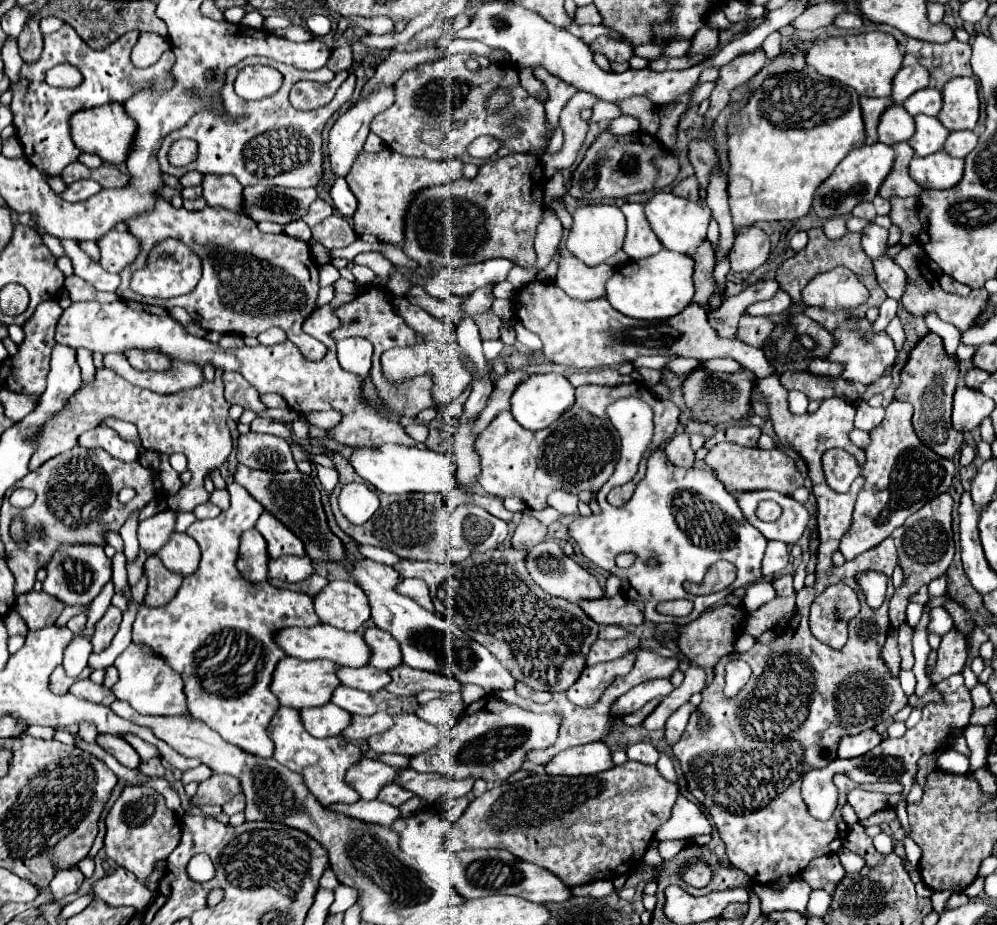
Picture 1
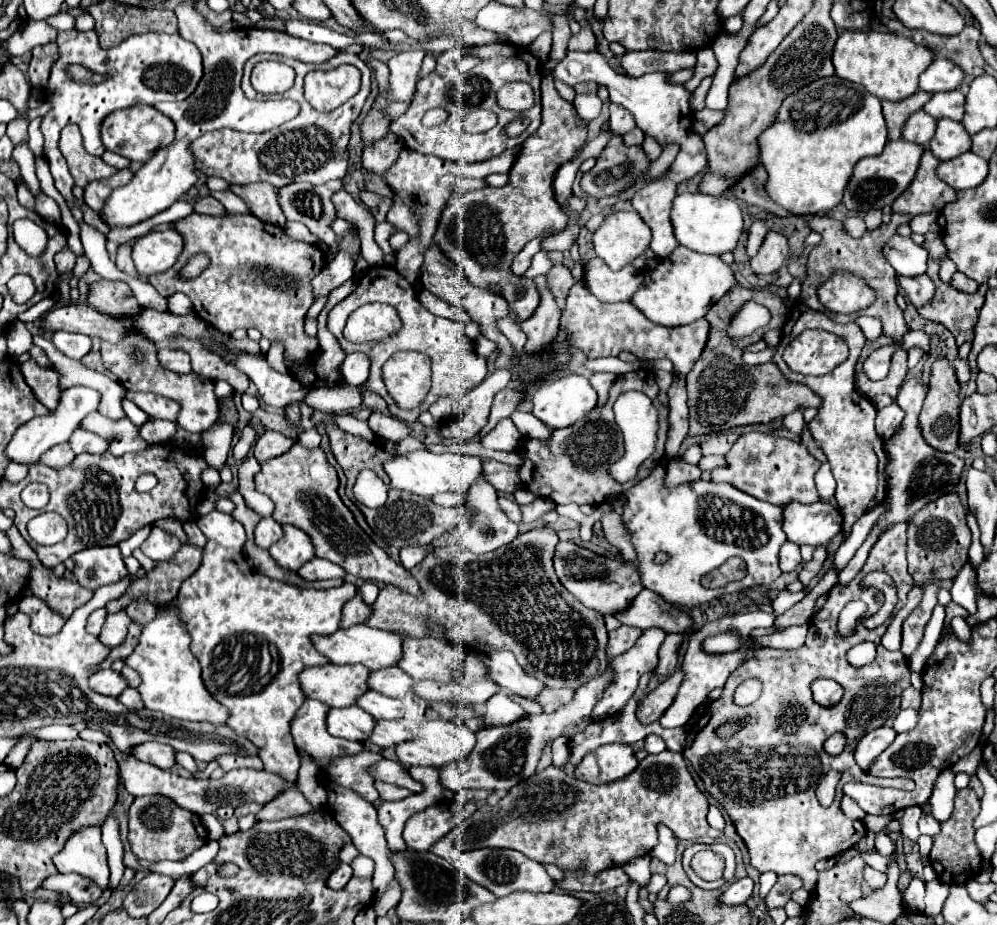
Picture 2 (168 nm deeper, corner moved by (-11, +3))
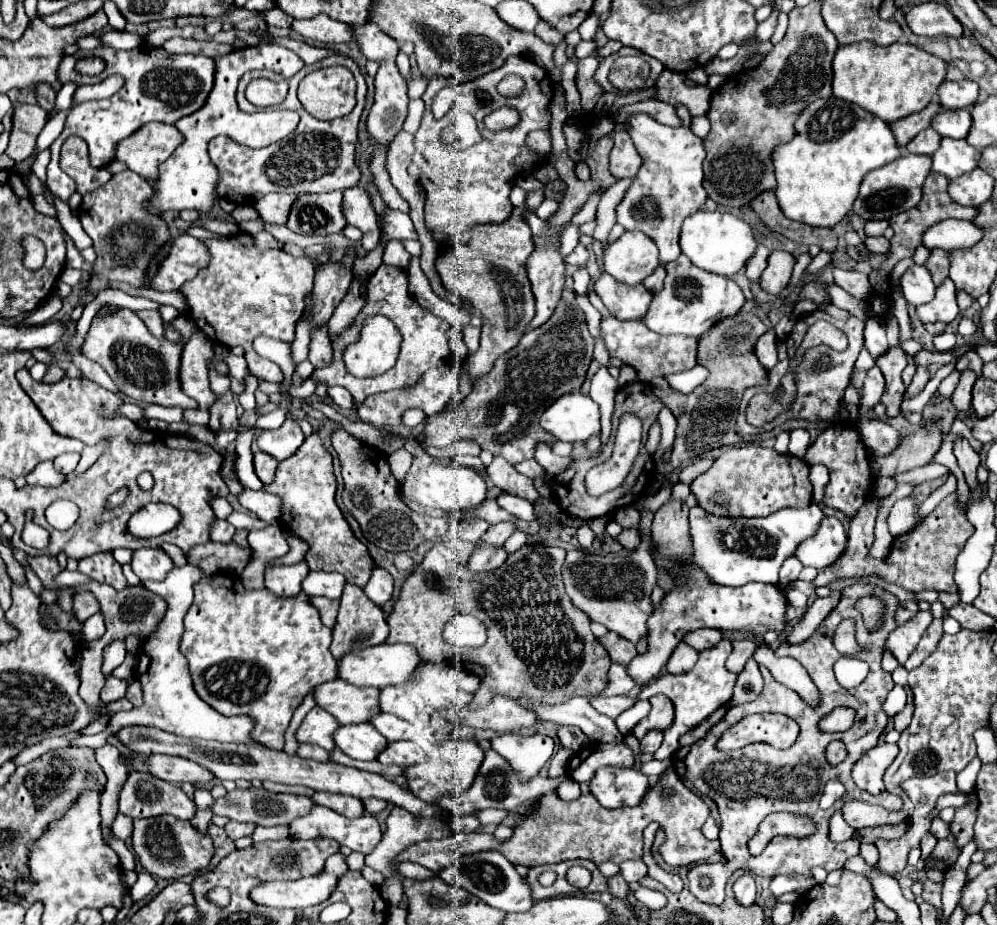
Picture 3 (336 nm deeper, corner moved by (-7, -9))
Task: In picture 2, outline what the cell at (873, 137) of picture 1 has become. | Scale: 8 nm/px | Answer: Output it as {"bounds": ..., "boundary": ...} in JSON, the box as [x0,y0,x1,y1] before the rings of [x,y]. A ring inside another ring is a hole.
{"bounds":[883,92,931,140],"boundary":[[[915,92],[915,96],[909,96],[899,102],[883,102],[883,116],[887,122],[887,132],[889,140],[899,140],[901,138],[901,128],[909,114],[917,112],[923,108],[923,104],[931,98],[927,92]]]}

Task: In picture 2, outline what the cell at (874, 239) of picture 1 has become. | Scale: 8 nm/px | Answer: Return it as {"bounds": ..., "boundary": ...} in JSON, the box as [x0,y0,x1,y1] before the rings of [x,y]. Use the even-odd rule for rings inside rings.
{"bounds":[883,236,927,276],"boundary":[[[891,236],[887,240],[887,248],[883,248],[883,256],[901,276],[919,276],[927,270],[927,250],[913,244],[911,238],[905,236]]]}

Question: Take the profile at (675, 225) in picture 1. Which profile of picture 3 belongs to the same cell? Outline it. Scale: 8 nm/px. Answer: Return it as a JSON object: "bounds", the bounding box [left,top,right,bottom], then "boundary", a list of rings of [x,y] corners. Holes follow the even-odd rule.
{"bounds":[681,210,759,276],"boundary":[[[701,210],[683,222],[683,230],[681,230],[683,254],[695,266],[713,274],[721,274],[721,276],[737,274],[747,264],[747,260],[755,254],[757,246],[759,242],[755,240],[751,226],[733,214]]]}

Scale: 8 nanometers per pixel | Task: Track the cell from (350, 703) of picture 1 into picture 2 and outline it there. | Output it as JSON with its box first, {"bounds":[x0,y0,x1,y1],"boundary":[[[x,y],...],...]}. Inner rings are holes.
{"bounds":[357,690,403,720],"boundary":[[[367,690],[357,698],[357,706],[361,706],[365,712],[369,712],[375,720],[393,720],[403,718],[403,702],[397,698],[387,698],[375,690]]]}

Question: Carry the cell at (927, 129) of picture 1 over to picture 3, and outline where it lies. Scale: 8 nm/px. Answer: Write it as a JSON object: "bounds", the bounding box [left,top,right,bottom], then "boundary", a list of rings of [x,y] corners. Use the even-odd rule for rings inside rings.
{"bounds":[933,138,981,180],"boundary":[[[943,138],[939,150],[933,154],[933,170],[949,180],[959,178],[979,166],[981,150],[967,144],[967,140]]]}

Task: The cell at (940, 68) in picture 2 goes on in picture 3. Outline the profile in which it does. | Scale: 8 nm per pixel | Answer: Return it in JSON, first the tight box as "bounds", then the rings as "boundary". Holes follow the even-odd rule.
{"bounds":[939,80,979,110],"boundary":[[[947,80],[939,88],[939,100],[945,110],[969,108],[977,102],[977,96],[979,96],[979,86],[971,80],[963,80],[963,82]]]}

